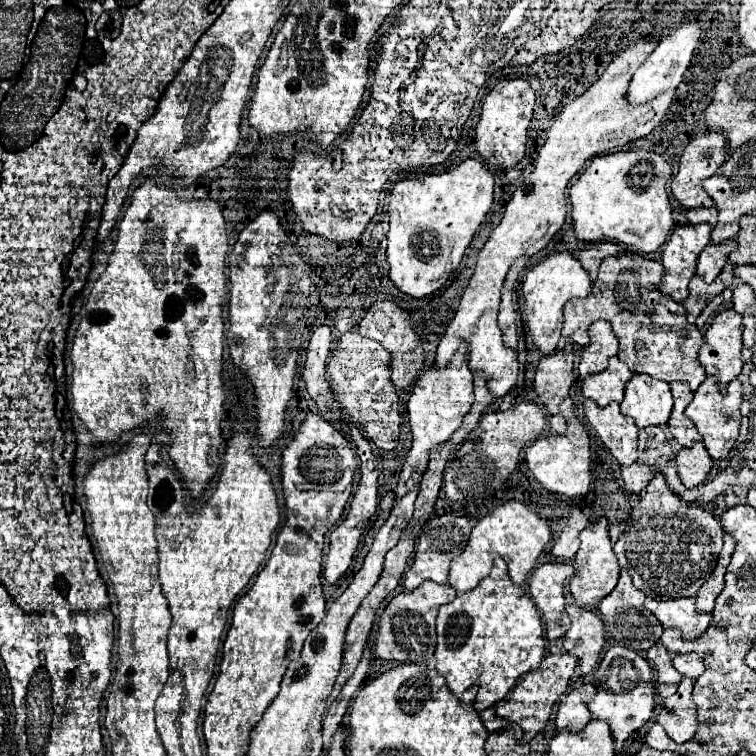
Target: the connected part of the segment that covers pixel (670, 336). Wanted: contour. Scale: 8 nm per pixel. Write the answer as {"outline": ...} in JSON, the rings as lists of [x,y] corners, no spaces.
{"outline":[[[636,252],[606,258],[598,270],[592,294],[584,300],[574,298],[564,306],[564,328],[557,349],[562,350],[566,340],[586,346],[590,324],[604,318],[612,324],[616,338],[620,340],[618,358],[632,372],[644,372],[664,382],[688,382],[688,386],[696,390],[706,378],[706,372],[698,362],[698,350],[704,344],[704,338],[696,326],[686,328],[688,322],[682,304],[674,302],[670,296],[662,296],[658,290],[662,272],[664,266],[660,262],[648,260]]]}

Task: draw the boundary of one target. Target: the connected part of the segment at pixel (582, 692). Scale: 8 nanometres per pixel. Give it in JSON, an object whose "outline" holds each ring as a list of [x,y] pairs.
{"outline":[[[584,684],[584,686],[572,690],[570,694],[562,696],[560,706],[558,706],[558,714],[556,714],[558,730],[570,728],[570,730],[578,732],[580,728],[584,728],[588,724],[592,714],[590,714],[584,700],[592,700],[594,692],[596,692],[594,684]]]}

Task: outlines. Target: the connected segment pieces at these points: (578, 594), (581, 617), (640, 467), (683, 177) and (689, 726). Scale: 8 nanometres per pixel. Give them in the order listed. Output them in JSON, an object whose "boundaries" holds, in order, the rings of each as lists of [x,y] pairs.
{"boundaries":[[[[600,518],[596,524],[590,524],[582,534],[580,534],[580,550],[576,552],[576,570],[574,576],[568,582],[568,590],[574,596],[576,604],[580,606],[596,606],[602,598],[606,598],[612,590],[614,584],[618,582],[620,566],[616,560],[616,554],[612,552],[612,542],[608,536],[608,520]]],[[[575,604],[568,605],[566,610],[572,618],[572,626],[564,636],[564,650],[576,656],[580,672],[588,674],[598,664],[604,648],[604,622],[598,614]]],[[[658,426],[642,428],[638,434],[638,460],[624,468],[624,484],[628,492],[642,492],[652,476],[664,474],[668,486],[684,498],[684,488],[676,472],[676,456],[672,452],[670,440]]],[[[706,132],[702,136],[696,136],[684,150],[680,158],[678,174],[672,178],[672,194],[684,208],[698,208],[698,206],[714,206],[714,200],[708,196],[708,192],[702,188],[702,182],[708,176],[714,176],[718,166],[722,166],[726,160],[726,140],[720,132]]],[[[684,678],[678,684],[678,692],[664,700],[662,712],[656,720],[658,724],[664,726],[666,734],[678,744],[692,740],[694,734],[698,732],[698,718],[692,700],[694,682],[696,682],[694,678]]]]}

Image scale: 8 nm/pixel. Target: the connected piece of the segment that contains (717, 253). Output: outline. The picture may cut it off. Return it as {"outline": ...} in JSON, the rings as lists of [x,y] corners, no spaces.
{"outline":[[[722,242],[722,244],[708,244],[700,258],[698,258],[698,270],[696,274],[704,280],[704,282],[714,282],[714,278],[722,272],[726,260],[728,260],[728,254],[736,248],[736,242]]]}

